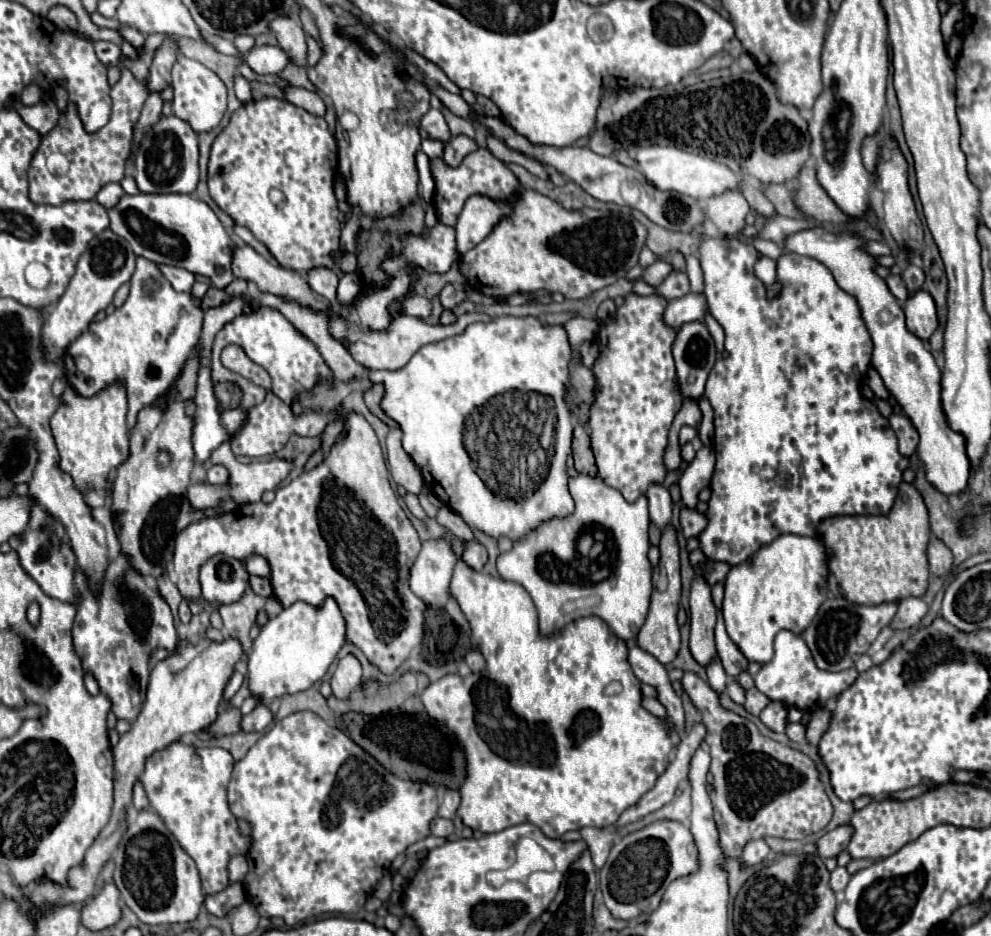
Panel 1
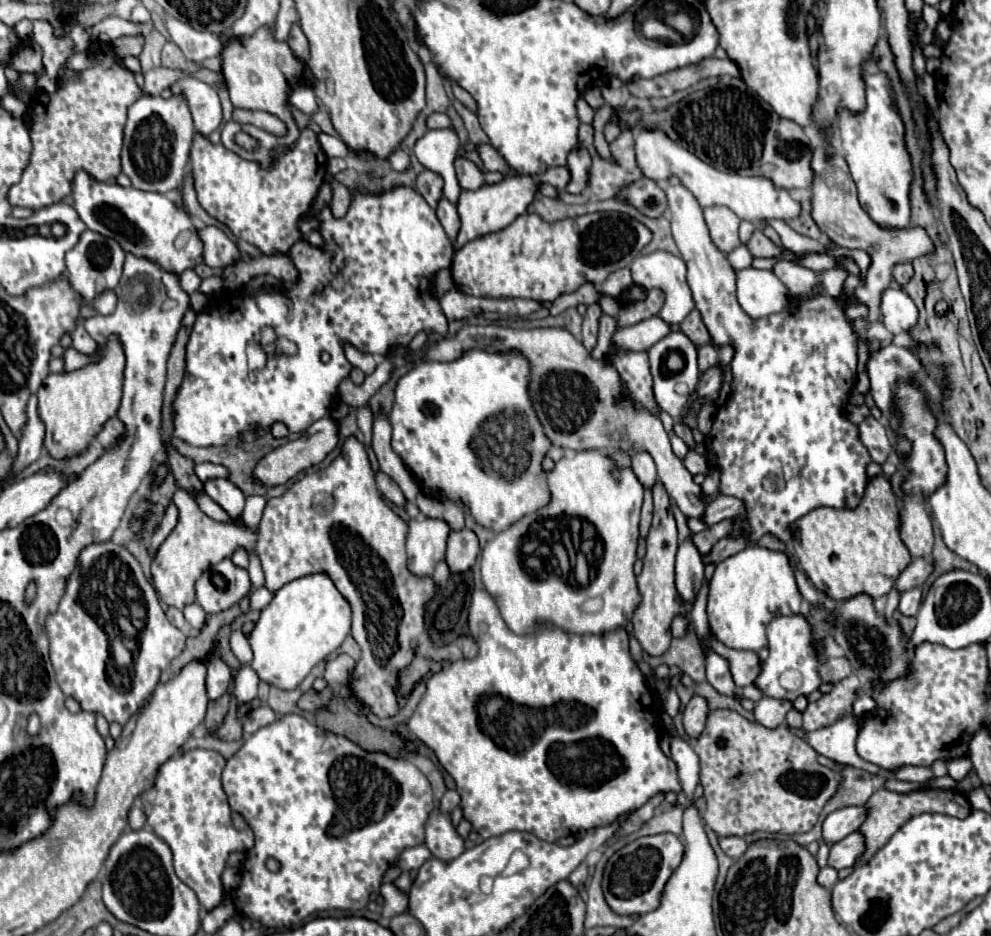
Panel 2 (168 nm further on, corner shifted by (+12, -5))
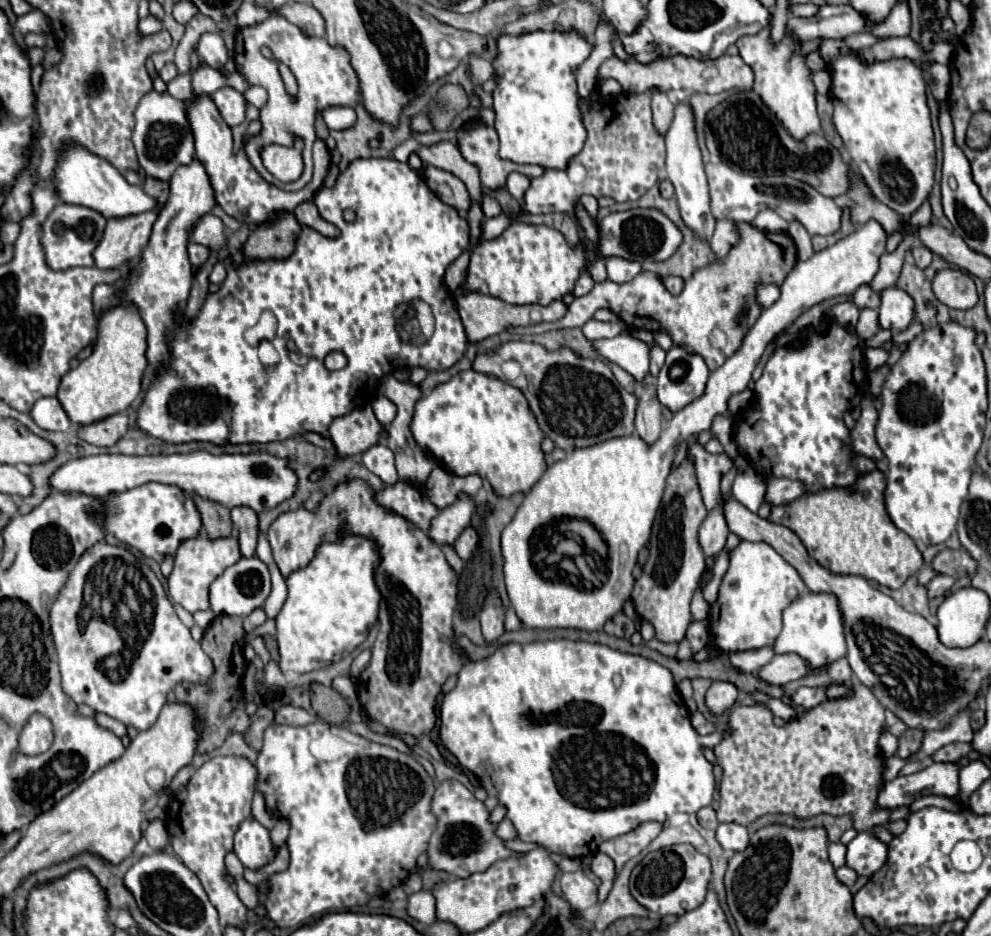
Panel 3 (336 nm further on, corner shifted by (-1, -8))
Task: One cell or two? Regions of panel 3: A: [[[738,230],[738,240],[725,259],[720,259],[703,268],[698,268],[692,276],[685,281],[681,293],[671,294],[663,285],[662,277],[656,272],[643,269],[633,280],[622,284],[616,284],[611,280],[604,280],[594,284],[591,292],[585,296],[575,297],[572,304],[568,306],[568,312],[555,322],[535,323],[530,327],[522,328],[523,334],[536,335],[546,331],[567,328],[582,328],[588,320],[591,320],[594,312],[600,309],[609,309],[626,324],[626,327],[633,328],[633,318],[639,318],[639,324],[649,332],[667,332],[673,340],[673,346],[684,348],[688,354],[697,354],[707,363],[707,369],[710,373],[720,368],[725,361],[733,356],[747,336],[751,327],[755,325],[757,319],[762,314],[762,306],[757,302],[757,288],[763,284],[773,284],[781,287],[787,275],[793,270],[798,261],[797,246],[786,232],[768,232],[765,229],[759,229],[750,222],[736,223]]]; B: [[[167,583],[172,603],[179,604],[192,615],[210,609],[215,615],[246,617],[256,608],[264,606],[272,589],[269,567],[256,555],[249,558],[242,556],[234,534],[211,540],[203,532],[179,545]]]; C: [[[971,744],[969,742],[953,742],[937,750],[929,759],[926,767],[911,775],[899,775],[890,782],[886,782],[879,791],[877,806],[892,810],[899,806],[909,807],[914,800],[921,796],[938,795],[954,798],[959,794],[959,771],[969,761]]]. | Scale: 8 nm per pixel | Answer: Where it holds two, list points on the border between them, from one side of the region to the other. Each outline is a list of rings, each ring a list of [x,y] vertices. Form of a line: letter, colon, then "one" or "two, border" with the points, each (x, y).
A: one
B: two, border (241, 554), (210, 584), (208, 588), (210, 608)
C: two, border (967, 757), (962, 756), (957, 761), (932, 760), (929, 762)

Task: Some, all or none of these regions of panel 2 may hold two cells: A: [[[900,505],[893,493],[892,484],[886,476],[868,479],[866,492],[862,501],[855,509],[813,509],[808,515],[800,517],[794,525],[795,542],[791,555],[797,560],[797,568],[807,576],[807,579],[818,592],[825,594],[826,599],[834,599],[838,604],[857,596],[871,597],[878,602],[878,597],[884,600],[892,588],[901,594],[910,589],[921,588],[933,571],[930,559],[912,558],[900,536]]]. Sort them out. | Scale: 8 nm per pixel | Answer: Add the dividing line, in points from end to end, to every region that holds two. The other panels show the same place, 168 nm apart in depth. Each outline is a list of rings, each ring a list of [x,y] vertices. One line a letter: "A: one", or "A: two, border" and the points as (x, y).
A: two, border (913, 558), (896, 578), (894, 587)

